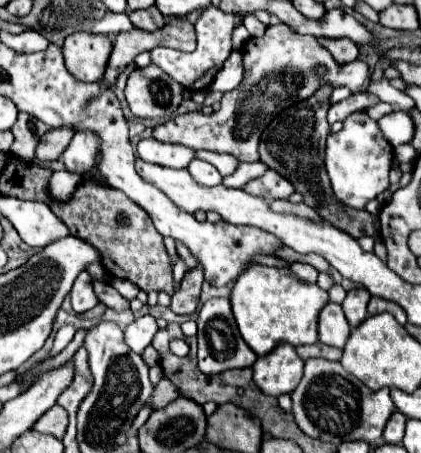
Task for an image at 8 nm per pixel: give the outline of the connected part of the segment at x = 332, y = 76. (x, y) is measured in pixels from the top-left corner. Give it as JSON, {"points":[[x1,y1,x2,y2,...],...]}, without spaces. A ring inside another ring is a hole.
{"points":[[284,23,268,27,262,37,252,37,244,45,242,65,244,79,236,89,222,95,220,111,214,111,210,115,204,115,200,111,180,115,158,125,152,137,164,143,186,145,194,151,208,149,216,153,230,153,240,161,258,161,260,135,264,133,268,123,272,123,276,113,282,113,290,105,312,97,324,85,348,87,352,93,358,93,370,75,368,65,364,61,356,59,352,63,336,63,330,51,318,45,316,37,300,35],[314,65,326,65,328,73,324,77,314,77]]}

